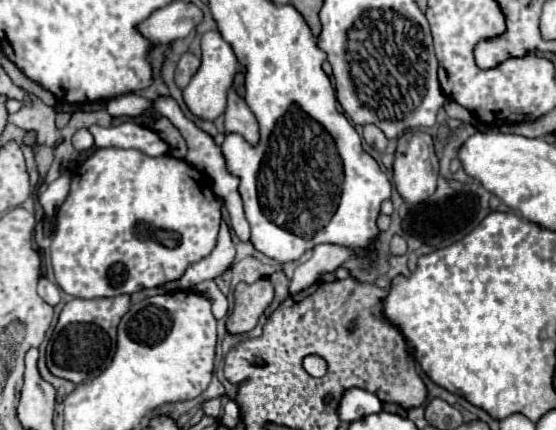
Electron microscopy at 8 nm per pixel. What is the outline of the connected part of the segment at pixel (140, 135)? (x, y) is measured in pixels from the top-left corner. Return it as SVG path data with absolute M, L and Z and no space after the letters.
M124 122L110 128L90 126L90 134L96 140L96 148L108 148L108 146L136 148L148 156L158 156L158 154L168 152L168 146L160 140L156 132L142 128L134 122Z

